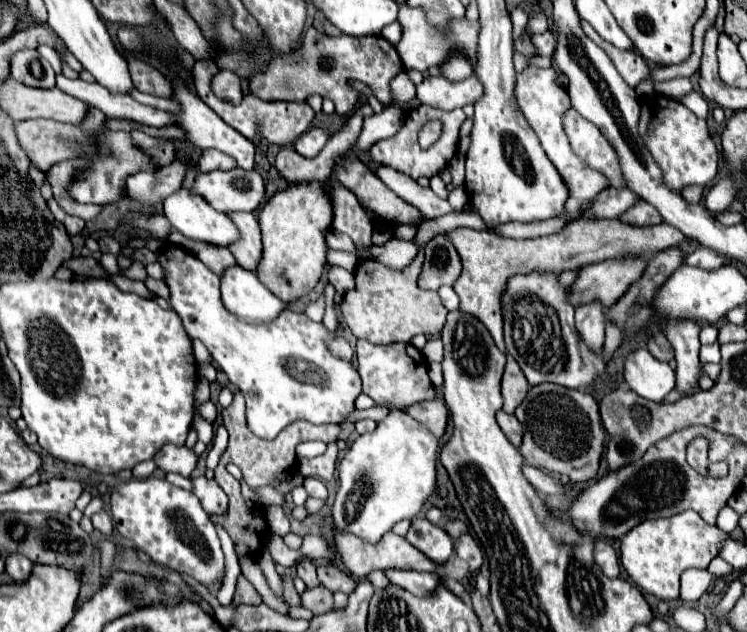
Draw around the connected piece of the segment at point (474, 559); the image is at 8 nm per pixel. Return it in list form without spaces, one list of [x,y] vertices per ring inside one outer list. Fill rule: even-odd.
[[[461,535],[457,545],[455,545],[455,553],[457,553],[459,559],[469,563],[471,573],[477,573],[481,569],[481,565],[483,565],[483,559],[485,559],[483,545],[473,535]]]

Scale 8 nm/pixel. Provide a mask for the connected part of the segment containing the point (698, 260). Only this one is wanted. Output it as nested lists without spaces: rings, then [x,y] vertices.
[[[699,246],[693,253],[689,253],[685,257],[685,265],[691,265],[691,267],[699,267],[703,271],[713,271],[713,269],[719,269],[727,263],[730,263],[730,259],[726,260],[726,256],[716,252],[705,246]]]

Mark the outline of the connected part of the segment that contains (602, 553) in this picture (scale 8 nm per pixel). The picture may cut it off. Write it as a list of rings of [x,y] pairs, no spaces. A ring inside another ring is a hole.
[[[597,539],[593,555],[595,555],[595,563],[601,567],[603,575],[607,575],[607,577],[619,577],[619,571],[621,571],[619,569],[619,559],[617,559],[615,549],[607,541]]]

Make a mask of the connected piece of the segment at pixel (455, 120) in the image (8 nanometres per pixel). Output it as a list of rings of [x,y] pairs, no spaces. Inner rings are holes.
[[[421,105],[417,109],[407,111],[405,121],[401,125],[401,129],[397,131],[397,135],[393,135],[391,139],[385,141],[377,141],[371,149],[369,155],[371,159],[375,159],[375,163],[383,163],[385,167],[395,167],[397,171],[403,171],[405,175],[411,175],[411,179],[419,179],[419,177],[435,177],[439,175],[441,169],[447,167],[447,163],[451,161],[451,157],[457,151],[457,141],[459,141],[459,127],[465,121],[465,113],[463,109],[453,109],[453,111],[439,111],[435,107],[429,105]],[[425,117],[437,117],[437,121],[443,125],[443,131],[439,135],[439,139],[429,147],[429,149],[421,149],[417,143],[417,135],[421,131],[421,127],[425,125]]]

